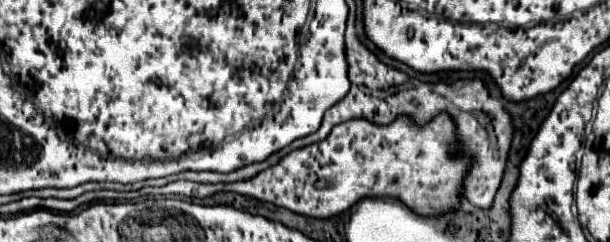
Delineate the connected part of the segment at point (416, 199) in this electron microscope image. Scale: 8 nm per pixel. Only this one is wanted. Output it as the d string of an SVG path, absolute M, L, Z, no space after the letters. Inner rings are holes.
M438 115L438 119L430 121L422 129L416 127L408 117L398 117L396 123L390 125L370 125L368 121L346 121L332 129L332 133L320 141L312 143L308 147L294 149L286 157L282 157L274 167L264 169L258 173L258 177L238 181L238 183L194 183L194 181L174 181L164 187L150 187L150 195L184 195L186 197L208 197L218 191L234 191L240 195L250 195L260 201L268 201L280 207L286 207L294 213L302 213L308 217L332 217L342 211L346 211L350 205L354 205L358 199L364 197L398 197L404 203L410 205L410 209L418 209L418 213L442 213L452 207L458 207L458 193L460 193L460 181L466 175L468 163L464 159L450 157L450 149L454 147L454 125L450 123L448 115ZM328 179L328 187L318 189L316 181Z

